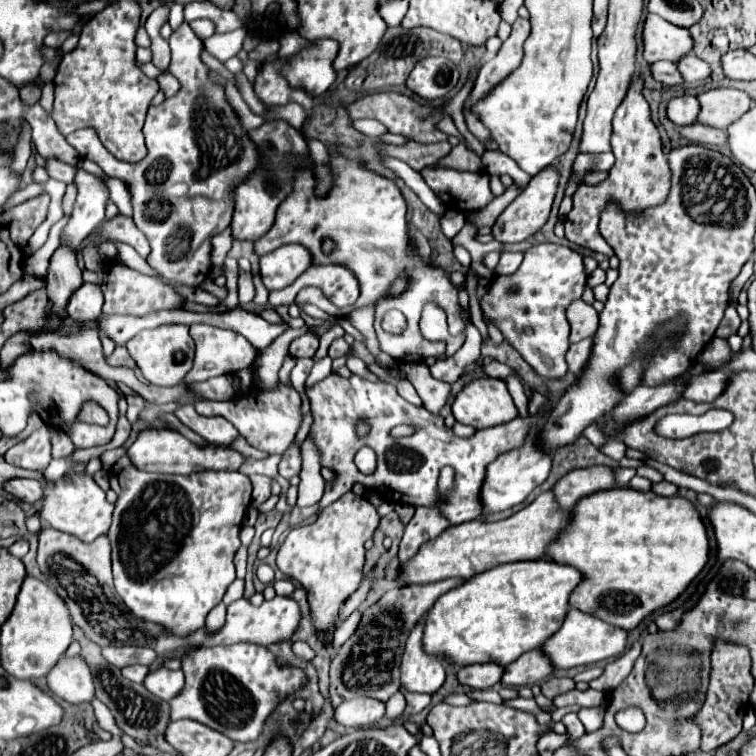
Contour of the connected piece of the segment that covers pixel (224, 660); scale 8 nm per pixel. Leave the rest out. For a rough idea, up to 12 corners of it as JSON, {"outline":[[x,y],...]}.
{"outline":[[250,643],[198,647],[172,721],[254,741],[306,681]]}

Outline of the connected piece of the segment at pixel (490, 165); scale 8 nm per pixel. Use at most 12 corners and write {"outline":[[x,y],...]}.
{"outline":[[500,149],[482,155],[484,169],[510,175],[520,187],[530,183],[514,159]]}

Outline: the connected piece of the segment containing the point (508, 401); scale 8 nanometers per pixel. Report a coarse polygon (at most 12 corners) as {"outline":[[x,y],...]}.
{"outline":[[476,379],[452,403],[474,429],[518,415],[502,379]]}

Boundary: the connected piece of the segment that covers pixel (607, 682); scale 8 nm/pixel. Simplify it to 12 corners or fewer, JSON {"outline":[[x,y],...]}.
{"outline":[[636,641],[616,661],[606,665],[602,677],[588,685],[602,693],[614,691],[632,671],[640,655]]}

